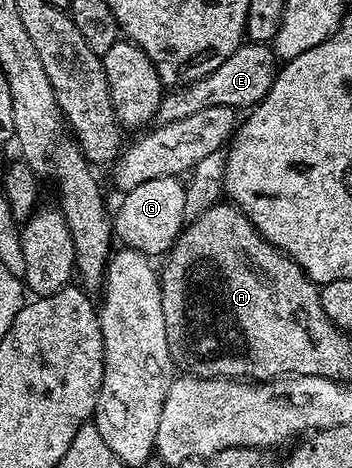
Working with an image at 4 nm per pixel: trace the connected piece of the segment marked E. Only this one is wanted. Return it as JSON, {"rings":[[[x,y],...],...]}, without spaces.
{"rings":[[[243,42],[242,46],[228,57],[221,65],[216,65],[212,73],[200,77],[184,87],[167,90],[158,106],[156,116],[159,124],[180,121],[184,117],[192,117],[192,113],[200,113],[200,109],[213,107],[233,107],[235,109],[253,109],[261,103],[262,98],[272,89],[274,76],[280,70],[279,60],[273,50],[264,43]]]}

